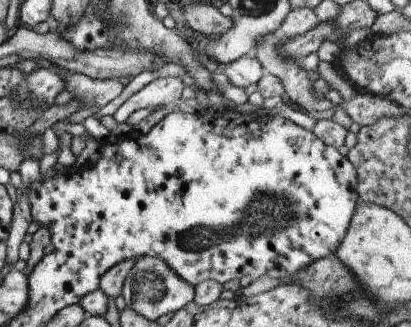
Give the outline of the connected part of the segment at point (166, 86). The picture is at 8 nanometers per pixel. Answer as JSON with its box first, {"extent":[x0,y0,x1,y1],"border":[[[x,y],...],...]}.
{"extent":[112,77,183,124],"border":[[[179,77],[169,78],[157,78],[151,80],[143,88],[129,96],[125,102],[123,102],[112,114],[113,120],[117,121],[117,124],[123,124],[126,122],[127,117],[134,110],[151,108],[161,108],[163,105],[175,107],[178,102],[181,101],[180,96],[183,92],[183,82]]]}

